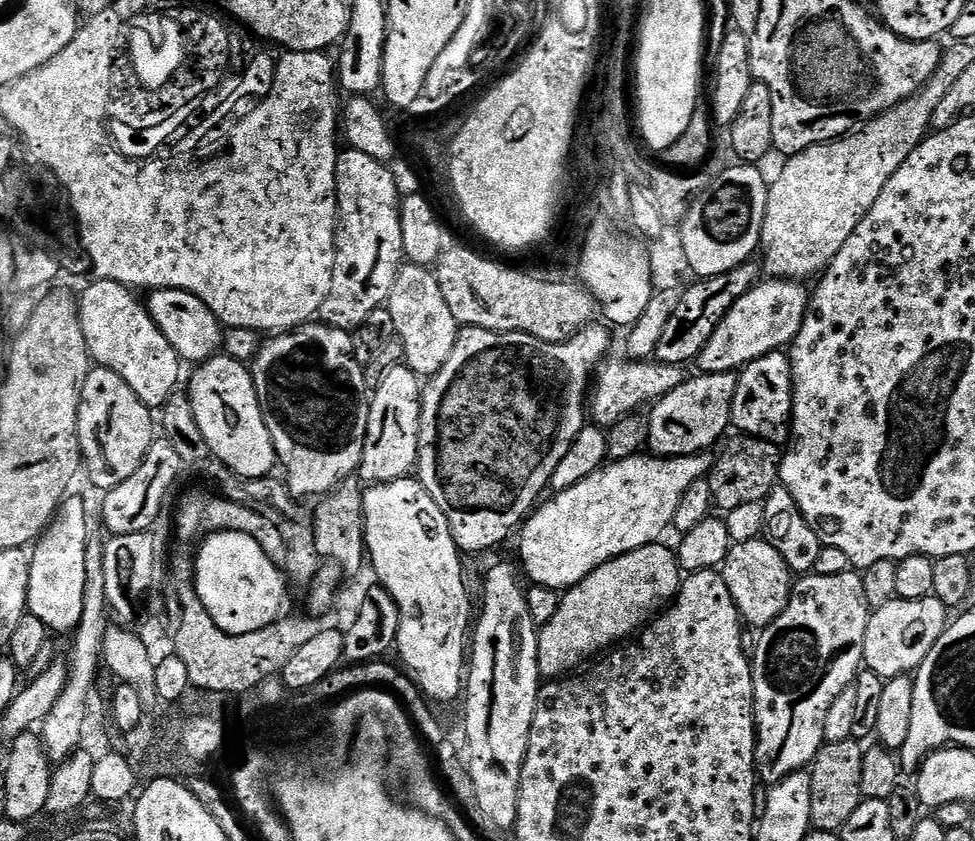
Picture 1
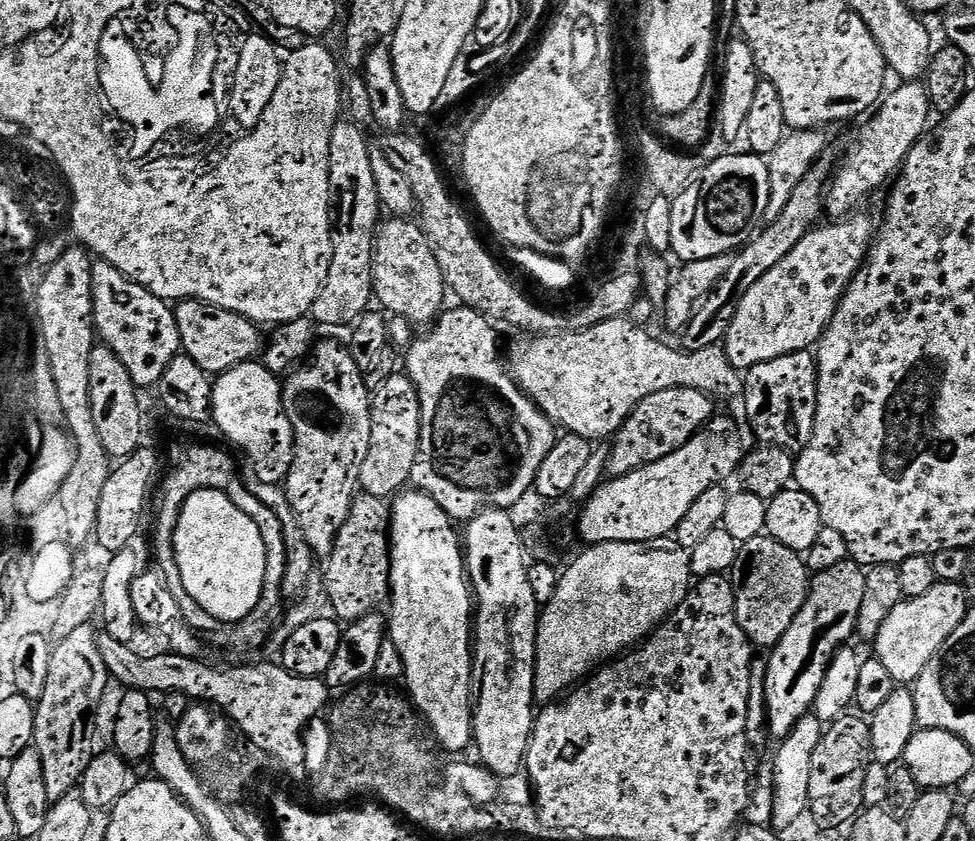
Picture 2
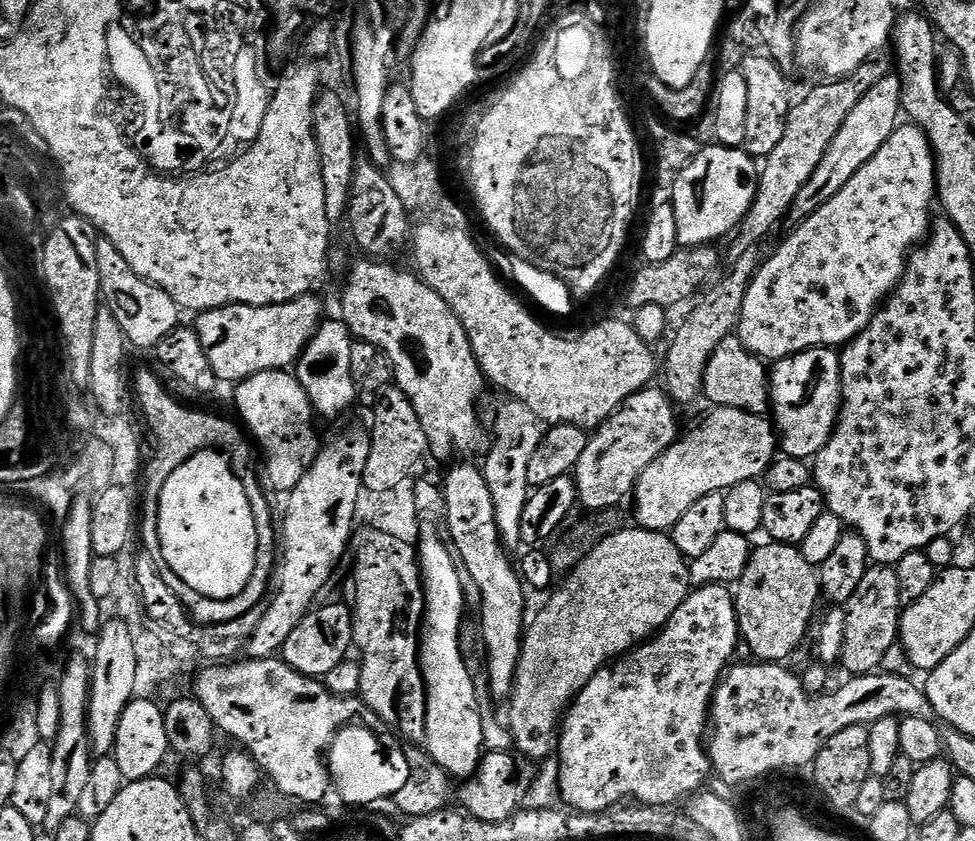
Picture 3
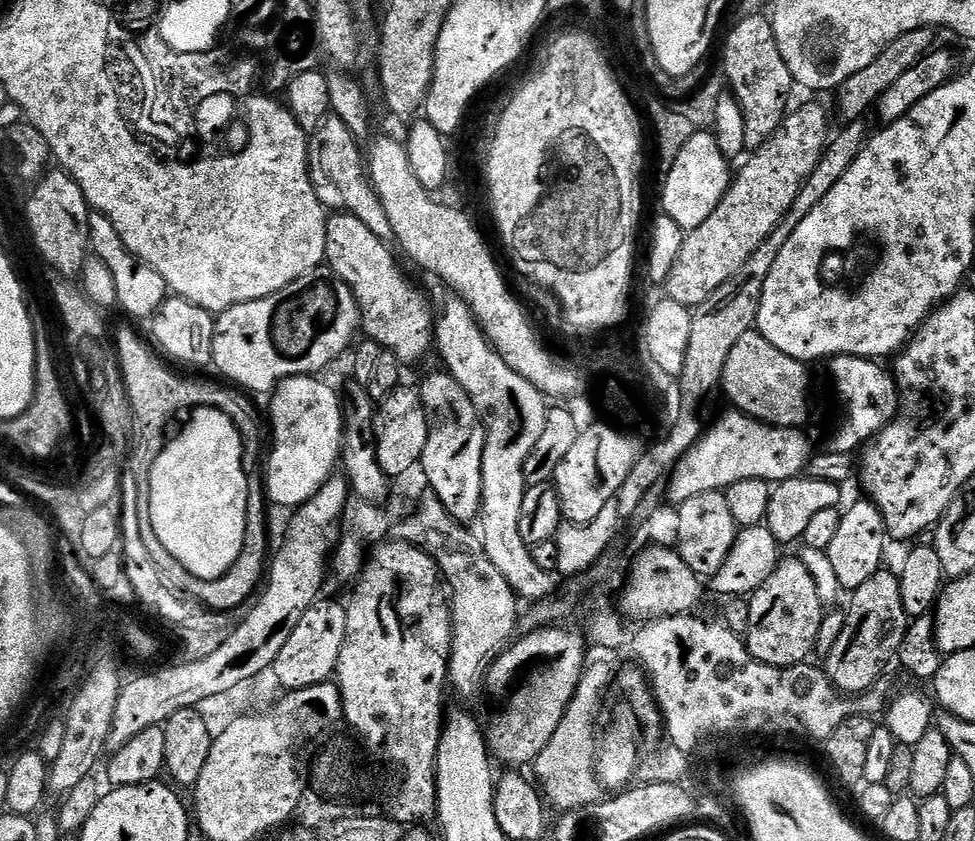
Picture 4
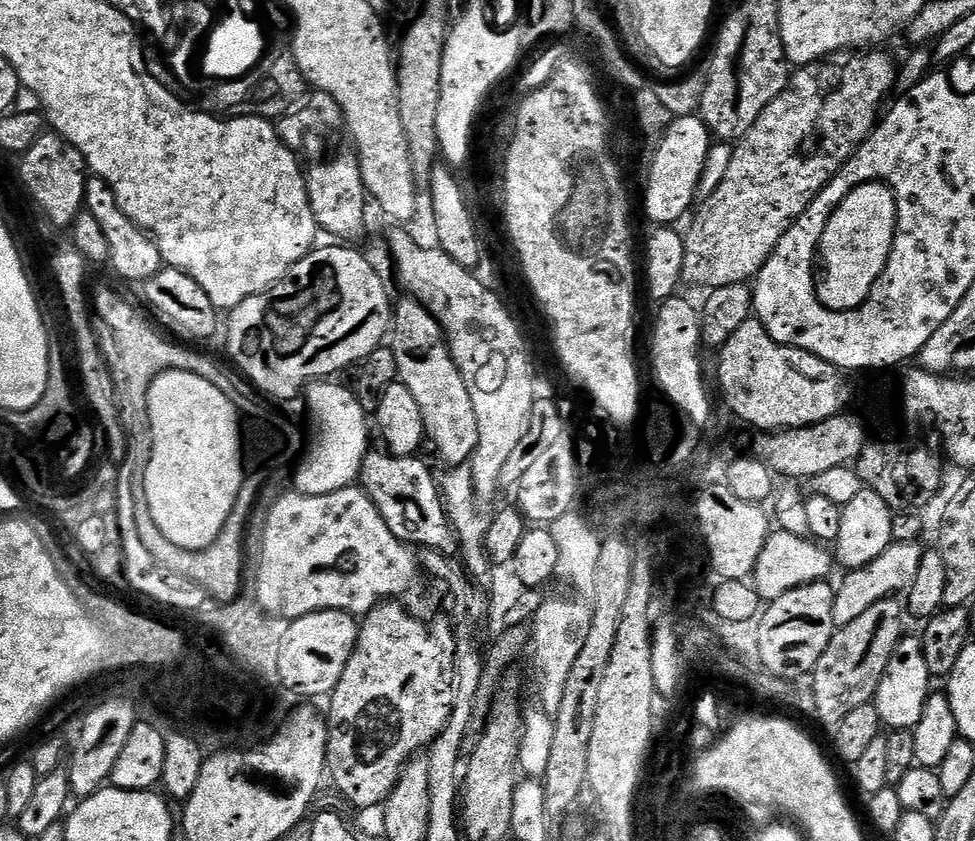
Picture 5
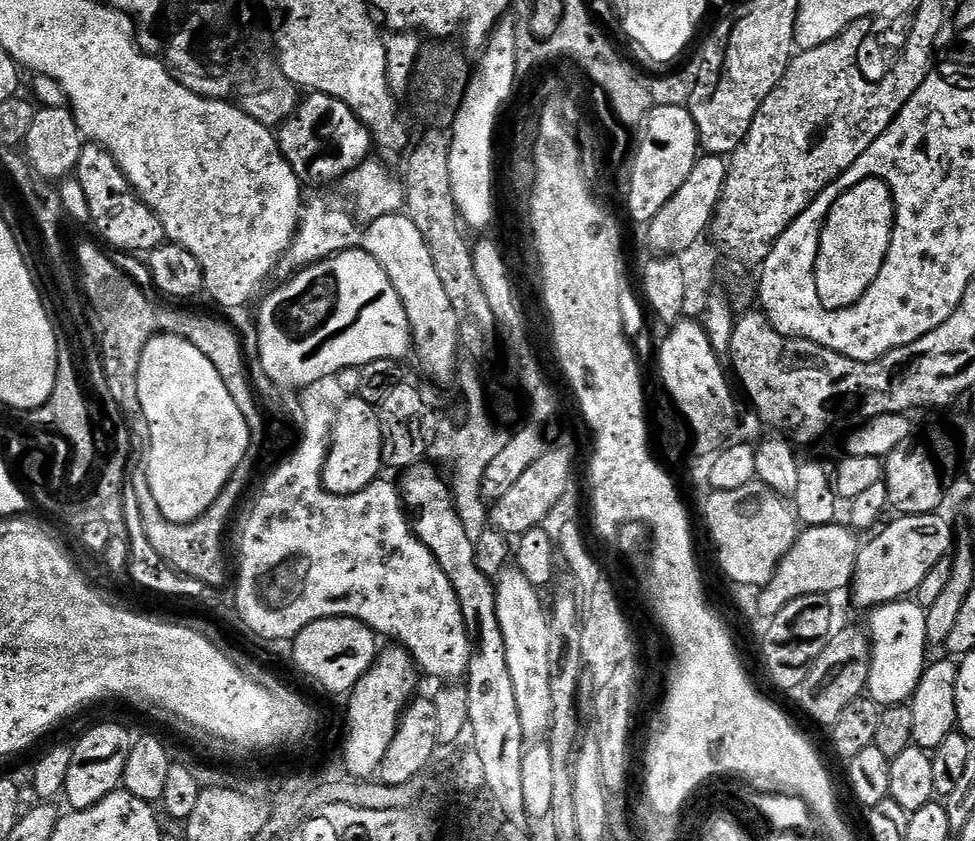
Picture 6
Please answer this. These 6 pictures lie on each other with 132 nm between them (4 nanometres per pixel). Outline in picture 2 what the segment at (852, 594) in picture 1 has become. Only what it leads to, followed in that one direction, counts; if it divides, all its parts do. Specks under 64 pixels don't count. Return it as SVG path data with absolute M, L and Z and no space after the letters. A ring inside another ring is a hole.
M849 558L838 562L838 566L830 566L830 570L822 570L811 577L808 597L805 604L797 612L790 623L790 628L781 640L767 653L768 669L764 672L764 704L768 707L768 732L776 742L785 740L794 730L801 718L813 711L815 696L826 678L827 668L840 648L845 647L856 636L858 610L862 610L862 594L866 594L866 571L855 560Z

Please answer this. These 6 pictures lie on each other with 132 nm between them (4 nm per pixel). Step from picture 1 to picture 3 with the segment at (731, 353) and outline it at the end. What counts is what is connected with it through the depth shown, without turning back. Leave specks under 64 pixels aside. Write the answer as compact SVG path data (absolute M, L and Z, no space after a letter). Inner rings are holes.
M911 122L901 123L895 130L894 134L890 134L890 138L886 138L886 142L882 146L882 150L878 150L876 154L852 178L850 178L850 182L846 182L846 186L842 186L842 190L838 190L838 194L834 194L834 198L830 198L828 202L826 202L823 206L821 206L818 211L814 214L810 214L805 220L799 221L795 225L796 229L793 230L792 236L788 236L784 241L781 242L780 245L776 248L776 253L773 254L772 257L765 259L763 263L761 263L760 268L756 271L756 277L750 282L750 286L746 290L746 298L742 302L742 314L740 315L740 326L738 329L738 335L740 337L740 341L742 342L742 346L746 346L746 350L750 350L755 356L759 356L761 360L765 362L775 362L777 360L781 360L782 358L786 358L787 356L793 356L794 354L798 354L799 352L805 352L808 348L834 348L839 349L841 346L849 344L851 340L855 338L862 330L866 330L866 326L872 319L874 318L874 314L876 313L877 308L880 307L881 304L884 303L885 300L891 296L893 289L896 288L896 285L899 284L900 280L904 277L904 265L908 262L908 257L910 253L927 237L930 231L930 225L933 223L934 215L932 216L932 204L934 208L934 201L937 199L936 194L936 157L932 155L932 147L930 146L930 142L926 138L926 134L922 131L921 128L916 127L915 124Z

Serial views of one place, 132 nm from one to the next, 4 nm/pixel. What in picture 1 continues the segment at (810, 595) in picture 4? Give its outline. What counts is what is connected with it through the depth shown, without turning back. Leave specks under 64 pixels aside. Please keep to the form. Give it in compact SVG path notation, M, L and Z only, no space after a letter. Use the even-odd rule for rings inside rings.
M762 538L733 543L720 567L720 573L735 600L741 619L756 630L764 628L785 609L794 583L793 573L783 561L782 554L778 554L778 550L774 550L774 546Z

